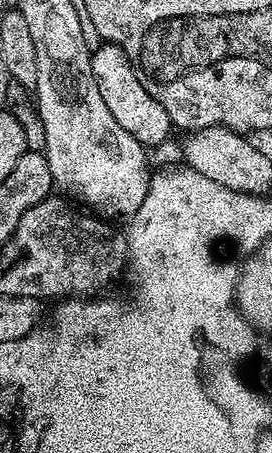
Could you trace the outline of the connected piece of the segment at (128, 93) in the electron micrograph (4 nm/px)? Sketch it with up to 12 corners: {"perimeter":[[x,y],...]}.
{"perimeter":[[125,51],[91,55],[115,122],[146,149],[171,133],[167,110],[145,89]]}

